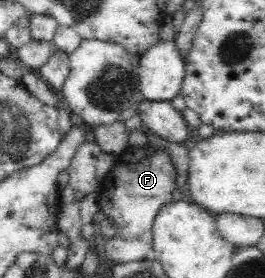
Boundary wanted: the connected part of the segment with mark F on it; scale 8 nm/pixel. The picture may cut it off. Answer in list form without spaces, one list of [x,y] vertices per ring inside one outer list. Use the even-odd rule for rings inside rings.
[[[147,142],[128,145],[96,189],[100,210],[113,219],[118,232],[105,245],[105,253],[116,262],[134,262],[152,256],[152,225],[159,211],[171,200],[177,184],[177,170],[167,150],[159,150]]]

